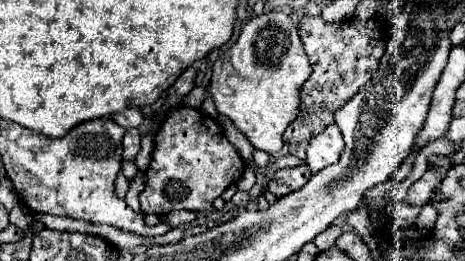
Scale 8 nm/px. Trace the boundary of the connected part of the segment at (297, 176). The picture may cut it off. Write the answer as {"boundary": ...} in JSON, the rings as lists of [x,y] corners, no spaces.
{"boundary":[[[302,163],[298,167],[292,167],[292,169],[280,169],[272,177],[268,191],[274,193],[276,197],[284,197],[284,195],[288,195],[288,193],[304,187],[310,177],[312,177],[312,173],[310,173],[310,169],[308,169],[306,163]]]}

